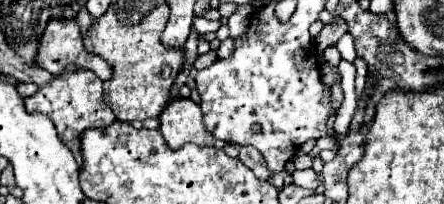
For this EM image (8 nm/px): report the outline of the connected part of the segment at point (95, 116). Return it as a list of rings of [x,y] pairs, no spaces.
[[[66,68],[66,72],[62,76],[56,76],[50,84],[40,86],[38,92],[34,96],[26,98],[24,102],[26,102],[28,112],[42,112],[54,122],[60,140],[70,148],[70,152],[74,154],[78,164],[82,164],[82,152],[80,152],[82,130],[106,128],[116,120],[112,110],[104,104],[102,80],[94,72],[84,70],[84,68]]]

